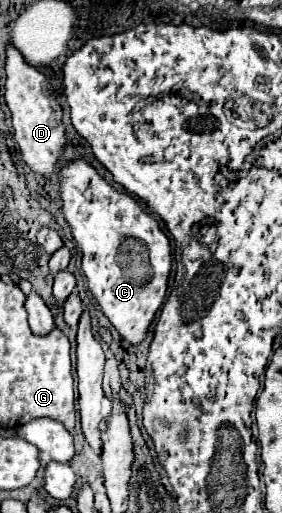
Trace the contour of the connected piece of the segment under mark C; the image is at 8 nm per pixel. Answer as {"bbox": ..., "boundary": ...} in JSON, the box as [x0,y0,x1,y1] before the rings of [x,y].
{"bbox":[60,160,172,346],"boundary":[[[74,160],[62,170],[60,196],[64,202],[62,206],[64,218],[70,224],[72,236],[82,250],[82,270],[88,278],[88,288],[92,296],[96,298],[100,310],[108,316],[108,320],[114,324],[114,328],[130,346],[142,344],[156,312],[164,304],[166,290],[168,290],[168,278],[172,270],[172,248],[166,234],[160,230],[158,220],[150,216],[132,196],[124,192],[116,192],[84,160]]]}

